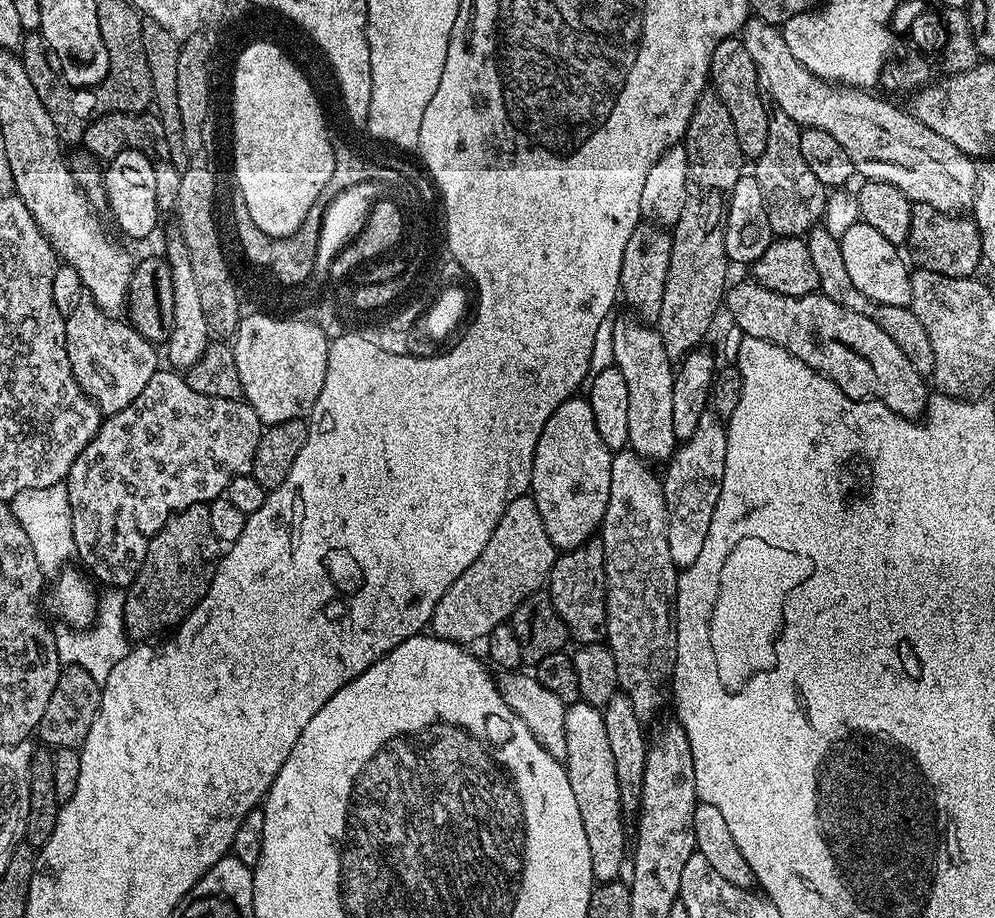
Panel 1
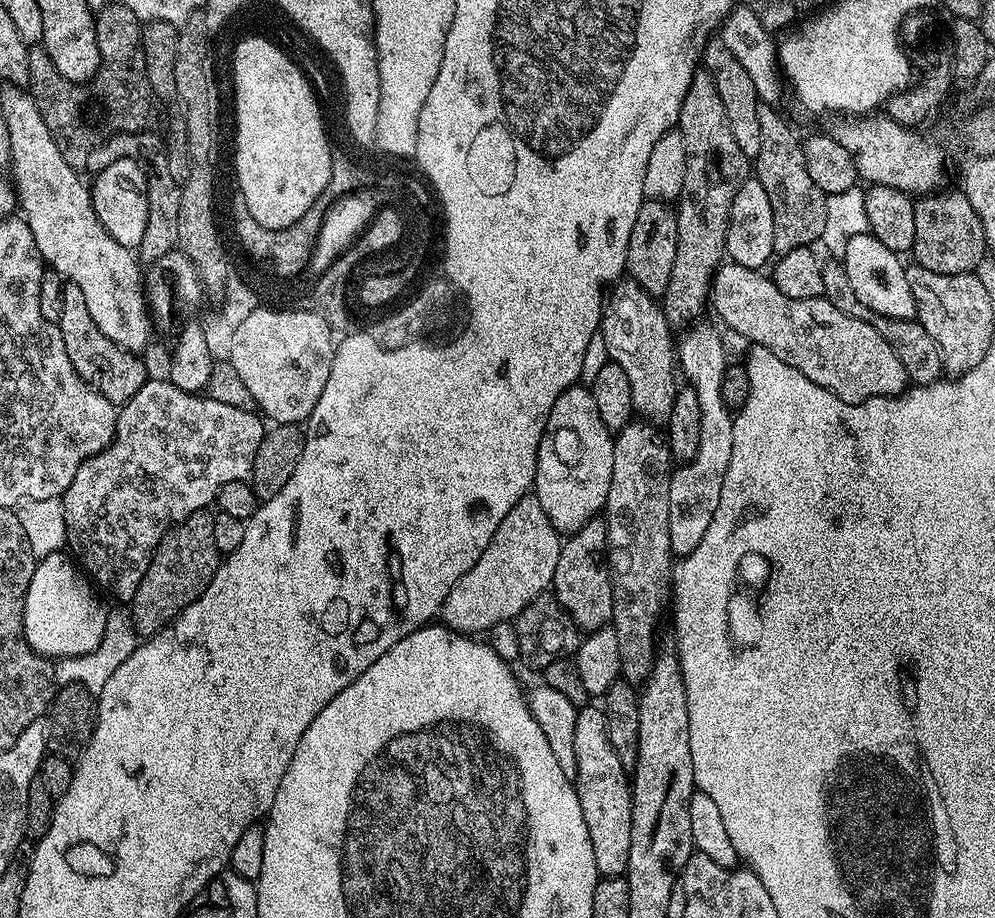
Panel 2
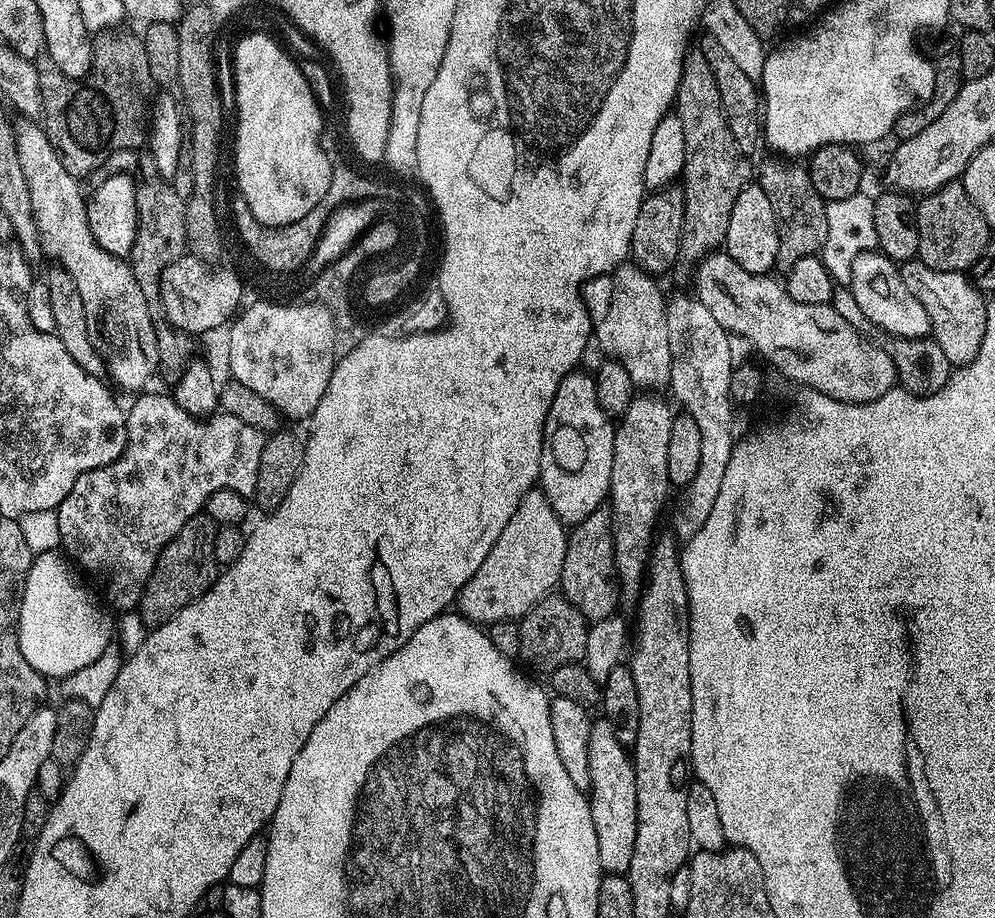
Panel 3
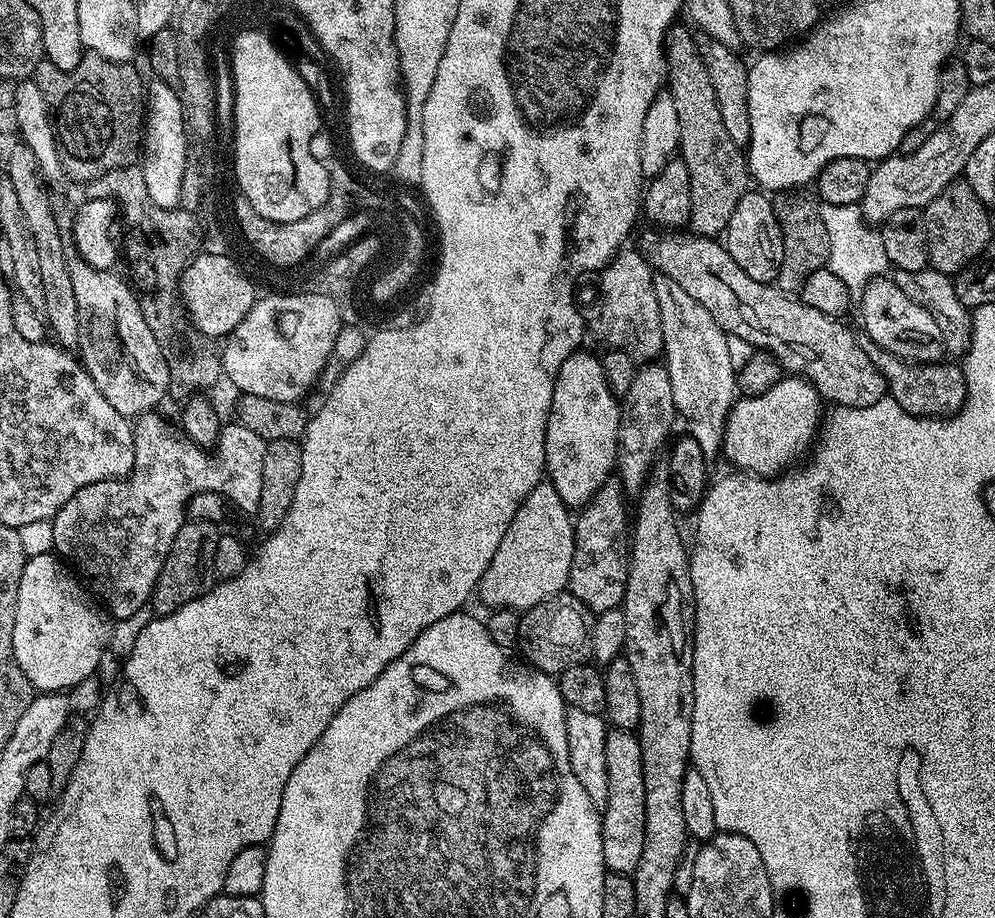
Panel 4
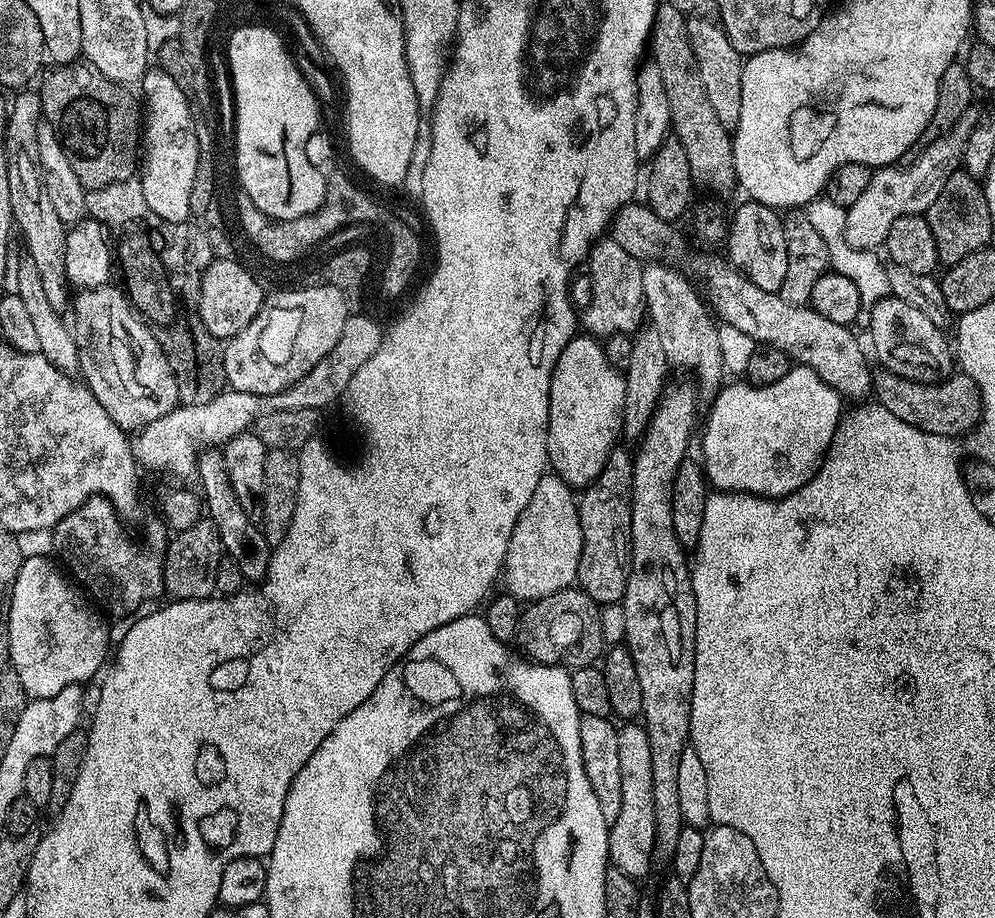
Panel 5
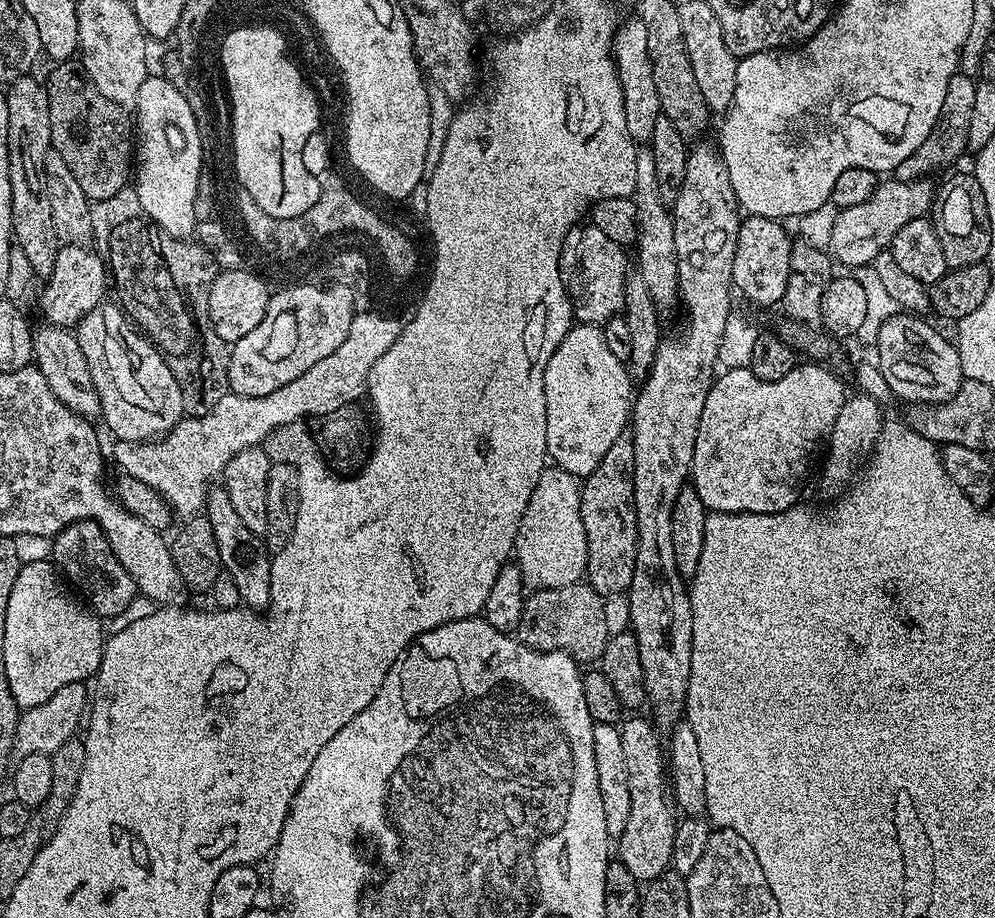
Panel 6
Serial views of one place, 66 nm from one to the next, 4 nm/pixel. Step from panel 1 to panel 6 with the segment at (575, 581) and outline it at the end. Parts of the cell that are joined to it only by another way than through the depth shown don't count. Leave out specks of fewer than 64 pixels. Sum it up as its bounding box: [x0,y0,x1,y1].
[580,430,638,596]

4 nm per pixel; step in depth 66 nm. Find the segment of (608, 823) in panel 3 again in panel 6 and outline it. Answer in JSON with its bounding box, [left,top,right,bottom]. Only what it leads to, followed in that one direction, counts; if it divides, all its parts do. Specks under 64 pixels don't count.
[618,714,678,882]

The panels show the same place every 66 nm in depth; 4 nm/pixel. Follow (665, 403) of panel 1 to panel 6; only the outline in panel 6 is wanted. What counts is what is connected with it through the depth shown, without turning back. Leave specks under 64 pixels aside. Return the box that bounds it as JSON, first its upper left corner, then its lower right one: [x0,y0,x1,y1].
[574,226,630,326]

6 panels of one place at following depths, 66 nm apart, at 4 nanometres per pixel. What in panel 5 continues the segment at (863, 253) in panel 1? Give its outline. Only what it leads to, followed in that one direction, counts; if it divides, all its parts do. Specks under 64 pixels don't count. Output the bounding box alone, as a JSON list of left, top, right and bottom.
[868,294,954,384]

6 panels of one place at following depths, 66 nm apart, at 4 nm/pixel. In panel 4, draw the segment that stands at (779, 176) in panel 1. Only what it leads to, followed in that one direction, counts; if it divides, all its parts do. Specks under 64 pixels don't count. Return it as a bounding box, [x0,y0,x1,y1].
[772,190,830,294]

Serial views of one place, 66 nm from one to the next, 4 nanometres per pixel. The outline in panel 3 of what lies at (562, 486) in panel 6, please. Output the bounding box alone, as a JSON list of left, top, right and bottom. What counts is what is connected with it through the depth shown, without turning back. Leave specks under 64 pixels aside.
[458,490,567,626]

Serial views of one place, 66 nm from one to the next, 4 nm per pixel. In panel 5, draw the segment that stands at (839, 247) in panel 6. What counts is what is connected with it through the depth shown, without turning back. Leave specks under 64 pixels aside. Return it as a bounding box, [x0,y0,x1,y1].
[844,111,978,249]

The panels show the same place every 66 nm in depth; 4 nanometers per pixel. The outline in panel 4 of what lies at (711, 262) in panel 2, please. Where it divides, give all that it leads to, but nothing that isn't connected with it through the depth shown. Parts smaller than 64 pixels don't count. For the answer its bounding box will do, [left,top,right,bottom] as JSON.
[664,22,750,237]

